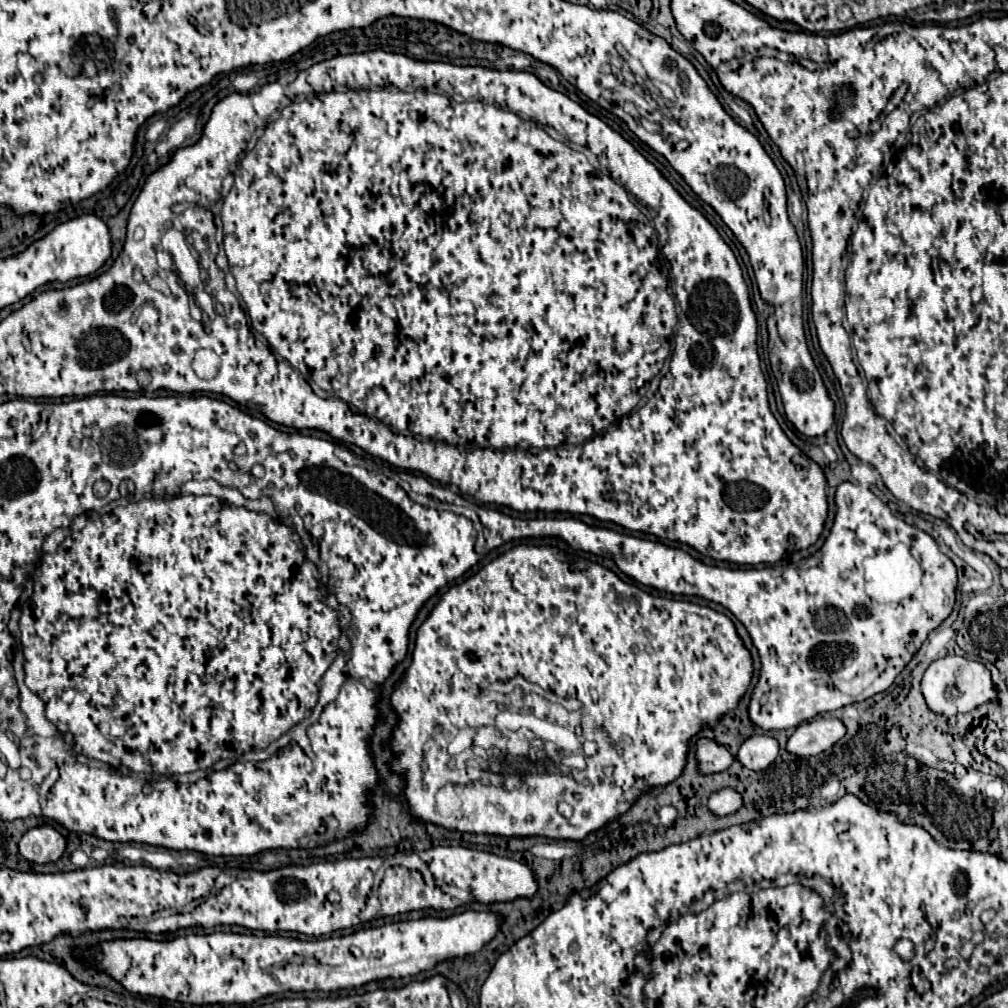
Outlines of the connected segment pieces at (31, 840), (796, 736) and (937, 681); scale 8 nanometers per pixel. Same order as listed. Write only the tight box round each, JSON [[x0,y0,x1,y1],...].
[[18,825,66,863],[786,719,846,757],[922,655,996,715]]

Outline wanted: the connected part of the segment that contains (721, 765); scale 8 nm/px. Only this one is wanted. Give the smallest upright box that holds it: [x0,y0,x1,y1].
[698,739,732,773]

